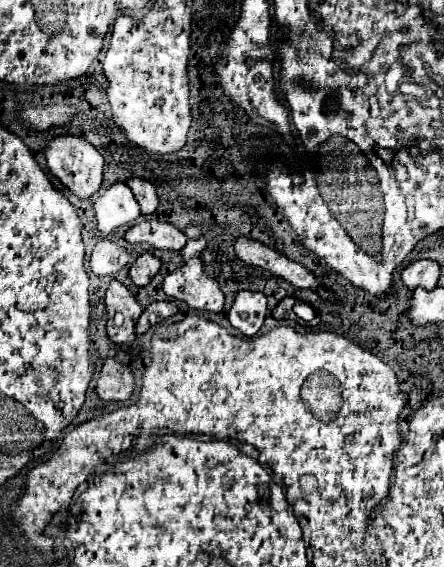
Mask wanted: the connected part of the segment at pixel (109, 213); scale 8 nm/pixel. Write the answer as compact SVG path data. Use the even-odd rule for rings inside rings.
M126 182L110 184L106 192L98 196L92 208L102 234L110 234L112 230L132 224L140 218L140 206Z

